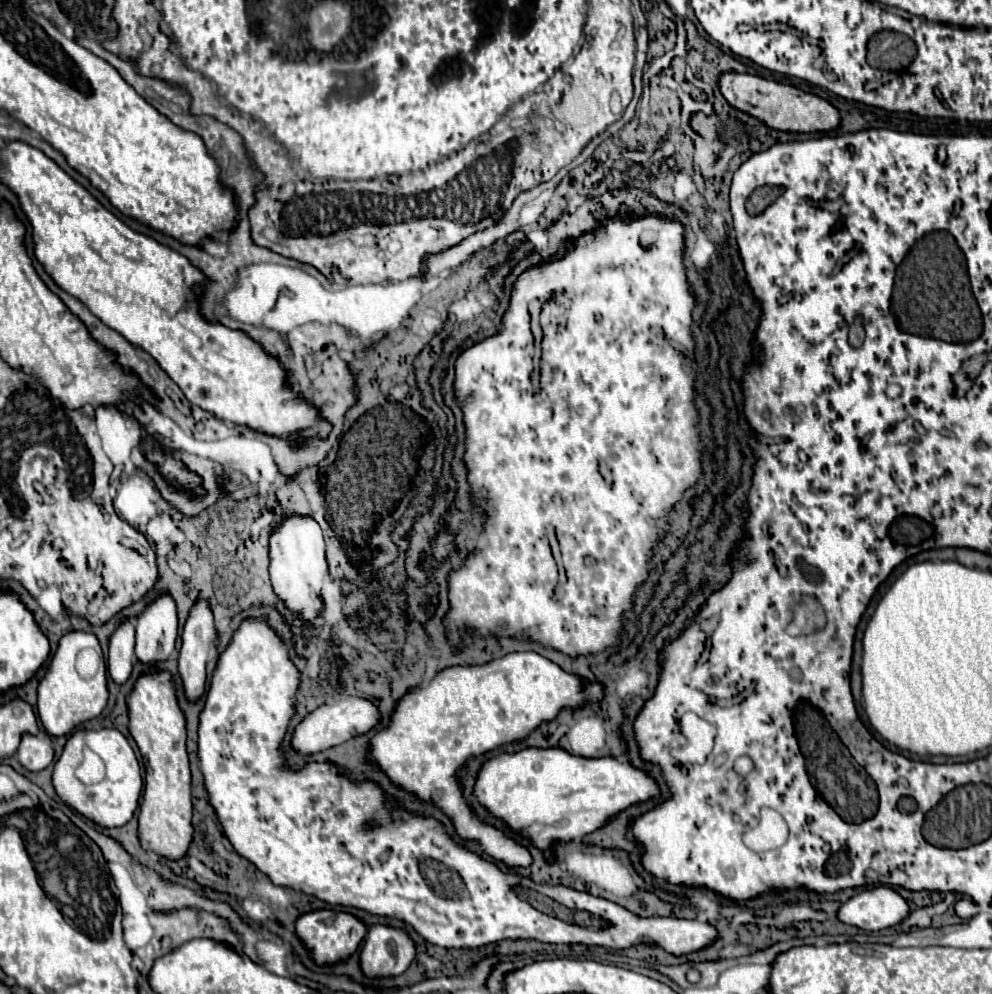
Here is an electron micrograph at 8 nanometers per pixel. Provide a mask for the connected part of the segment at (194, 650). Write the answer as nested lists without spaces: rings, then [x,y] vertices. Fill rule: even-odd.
[[[207,600],[195,602],[185,630],[183,646],[179,654],[179,676],[183,680],[183,692],[189,702],[197,702],[205,694],[207,686],[207,656],[213,636],[213,614]]]

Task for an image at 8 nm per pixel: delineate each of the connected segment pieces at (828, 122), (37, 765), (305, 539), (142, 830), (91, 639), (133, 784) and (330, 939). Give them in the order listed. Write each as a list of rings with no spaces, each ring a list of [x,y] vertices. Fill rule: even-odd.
[[[727,72],[727,74],[721,74],[719,86],[731,106],[759,118],[761,122],[765,122],[769,128],[775,128],[775,130],[805,132],[805,134],[829,132],[829,130],[835,130],[841,122],[839,110],[833,104],[829,104],[827,100],[813,96],[813,94],[805,94],[803,90],[799,90],[795,86],[779,84],[775,80],[765,80],[765,78],[751,76],[751,74]]]
[[[31,734],[23,736],[19,752],[17,752],[17,760],[21,762],[21,766],[31,772],[45,770],[53,762],[53,756],[55,756],[55,752],[51,748],[49,738],[45,738],[45,736],[39,738],[39,736],[31,736]]]
[[[287,516],[271,534],[271,582],[279,600],[283,600],[285,608],[291,610],[303,622],[305,630],[321,630],[325,628],[323,620],[323,580],[329,574],[327,558],[325,558],[325,542],[321,536],[321,528],[313,518],[305,516]]]
[[[169,672],[139,676],[129,696],[129,730],[145,764],[145,792],[139,808],[139,840],[145,842],[147,850],[157,856],[181,860],[193,840],[191,772],[185,750],[185,716],[177,706]]]
[[[87,632],[65,634],[37,694],[39,718],[49,736],[69,736],[79,724],[97,718],[107,704],[107,670],[97,638]]]
[[[103,728],[103,730],[77,730],[75,734],[69,736],[61,758],[55,762],[55,768],[53,768],[53,786],[65,804],[69,804],[73,810],[83,814],[91,822],[95,822],[103,828],[117,828],[117,826],[127,824],[133,818],[133,814],[139,806],[143,780],[141,780],[139,762],[135,758],[133,748],[127,742],[127,738],[119,730]],[[85,748],[99,754],[107,768],[105,780],[101,780],[99,784],[93,784],[93,786],[85,786],[81,780],[75,778],[75,770],[81,766]]]
[[[315,910],[309,914],[303,914],[297,924],[295,924],[295,934],[299,936],[299,940],[307,946],[311,958],[319,964],[319,966],[327,966],[327,964],[335,964],[341,960],[347,960],[357,948],[359,942],[365,938],[367,934],[367,926],[357,920],[355,916],[347,914],[347,912],[333,912],[333,910]]]

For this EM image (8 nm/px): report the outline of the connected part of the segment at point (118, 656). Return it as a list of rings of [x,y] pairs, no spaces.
[[[125,620],[109,640],[109,656],[107,656],[107,670],[115,684],[125,684],[133,670],[135,660],[135,628],[129,620]]]

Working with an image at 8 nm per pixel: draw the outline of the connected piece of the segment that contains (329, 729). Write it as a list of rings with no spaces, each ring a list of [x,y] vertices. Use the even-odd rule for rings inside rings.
[[[341,696],[337,700],[331,700],[323,706],[319,706],[317,710],[309,712],[293,730],[291,736],[291,748],[299,754],[299,756],[311,756],[317,752],[323,752],[331,746],[343,744],[349,738],[363,734],[367,730],[371,730],[379,720],[379,712],[377,708],[363,698],[355,698],[355,696]]]

